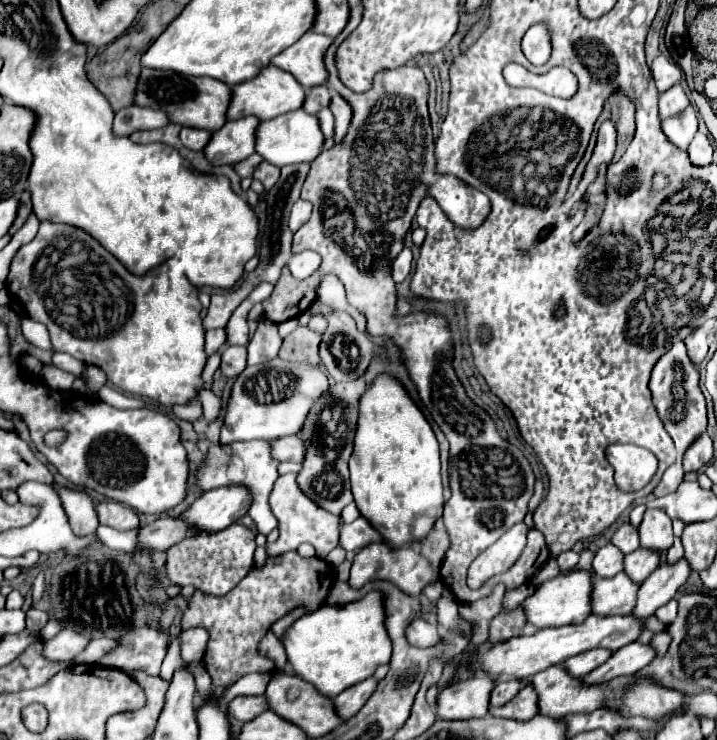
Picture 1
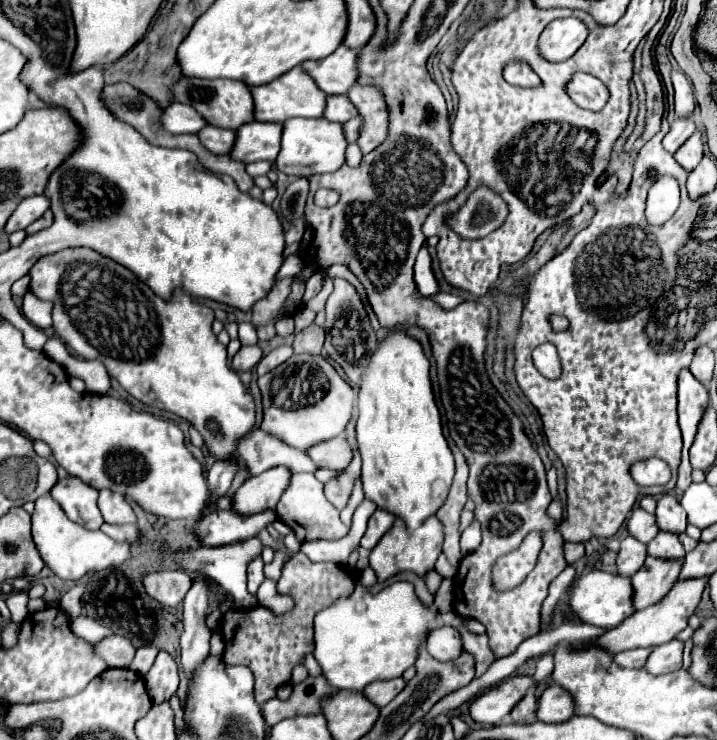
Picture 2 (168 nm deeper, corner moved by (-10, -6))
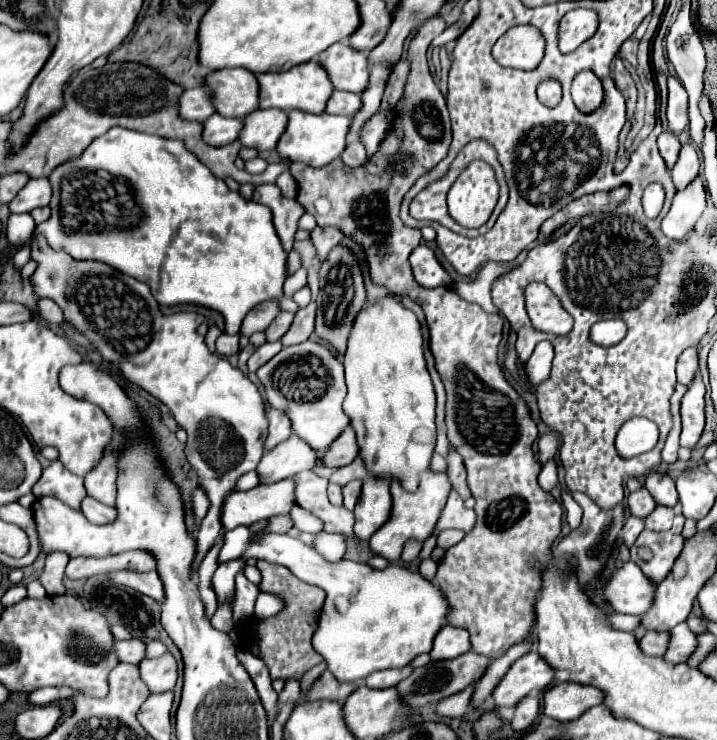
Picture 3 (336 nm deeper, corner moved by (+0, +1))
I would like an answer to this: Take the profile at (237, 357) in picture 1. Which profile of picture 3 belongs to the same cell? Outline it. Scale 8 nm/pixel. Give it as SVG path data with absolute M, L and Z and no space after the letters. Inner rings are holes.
M222 333L216 341L216 351L224 357L230 357L230 355L238 355L240 353L240 343L238 343L238 335L226 335Z

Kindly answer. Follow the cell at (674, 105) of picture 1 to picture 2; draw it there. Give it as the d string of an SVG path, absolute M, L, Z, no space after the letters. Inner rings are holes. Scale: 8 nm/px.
M674 120L670 124L670 132L664 138L664 150L670 154L676 154L676 150L696 132L694 120Z

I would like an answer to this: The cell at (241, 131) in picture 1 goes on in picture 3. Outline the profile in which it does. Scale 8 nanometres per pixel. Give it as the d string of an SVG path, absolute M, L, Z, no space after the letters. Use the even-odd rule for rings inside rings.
M264 109L254 111L244 117L242 135L238 137L244 147L252 147L258 151L272 151L286 129L286 111L280 109Z

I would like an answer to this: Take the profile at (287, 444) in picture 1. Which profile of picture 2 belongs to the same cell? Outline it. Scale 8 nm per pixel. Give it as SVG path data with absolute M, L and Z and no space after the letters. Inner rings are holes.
M340 434L332 440L326 440L324 444L316 444L316 448L310 448L308 454L316 462L318 468L328 468L328 470L344 470L354 456L354 450L350 442Z

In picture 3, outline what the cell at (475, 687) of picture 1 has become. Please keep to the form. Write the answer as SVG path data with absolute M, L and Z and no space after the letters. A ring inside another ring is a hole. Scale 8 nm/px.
M530 651L508 669L508 673L492 691L492 701L498 709L514 707L530 691L544 691L552 681L554 671L550 669L550 665L542 661L536 651Z

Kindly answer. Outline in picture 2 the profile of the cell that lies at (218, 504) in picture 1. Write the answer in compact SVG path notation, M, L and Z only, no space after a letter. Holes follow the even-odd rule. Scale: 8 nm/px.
M274 466L258 476L248 478L234 494L234 510L242 514L276 508L282 492L288 488L292 472L284 466Z

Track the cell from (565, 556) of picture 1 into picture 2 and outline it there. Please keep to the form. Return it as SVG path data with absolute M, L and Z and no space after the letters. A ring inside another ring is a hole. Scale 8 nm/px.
M568 542L564 546L564 554L566 554L566 560L568 564L574 564L576 560L580 560L584 556L584 544L576 544L576 542Z

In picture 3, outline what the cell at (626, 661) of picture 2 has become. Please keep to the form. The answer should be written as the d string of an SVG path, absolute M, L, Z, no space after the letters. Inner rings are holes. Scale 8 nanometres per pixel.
M648 631L642 639L640 639L640 649L642 653L648 653L648 655L662 655L666 651L666 645L668 645L668 637L670 633L656 633L656 631Z

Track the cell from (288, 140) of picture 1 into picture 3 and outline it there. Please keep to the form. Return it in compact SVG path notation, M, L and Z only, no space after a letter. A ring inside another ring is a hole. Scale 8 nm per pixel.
M290 111L288 113L288 125L278 141L278 155L282 161L300 161L310 167L322 167L340 157L340 153L346 147L346 135L348 135L350 119L344 115L330 115L330 113L302 113L302 111Z

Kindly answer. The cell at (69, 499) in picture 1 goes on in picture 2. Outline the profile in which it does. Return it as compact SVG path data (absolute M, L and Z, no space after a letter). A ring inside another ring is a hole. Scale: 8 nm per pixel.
M66 476L54 484L50 490L50 496L60 504L60 508L66 512L70 520L76 524L88 528L88 530L98 530L104 520L98 510L98 490L84 484L76 476Z

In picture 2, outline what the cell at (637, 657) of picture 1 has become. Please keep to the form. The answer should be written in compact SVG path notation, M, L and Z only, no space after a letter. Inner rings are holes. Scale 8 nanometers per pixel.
M672 640L668 644L656 646L644 668L648 668L648 672L652 672L652 674L668 674L668 672L680 670L682 654L684 654L684 642Z

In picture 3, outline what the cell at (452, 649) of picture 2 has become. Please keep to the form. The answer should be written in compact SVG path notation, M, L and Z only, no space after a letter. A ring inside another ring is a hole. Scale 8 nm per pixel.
M444 625L434 637L434 645L430 649L430 657L434 661L438 661L438 659L454 659L454 657L466 653L468 649L470 649L468 631L460 629L460 627Z

